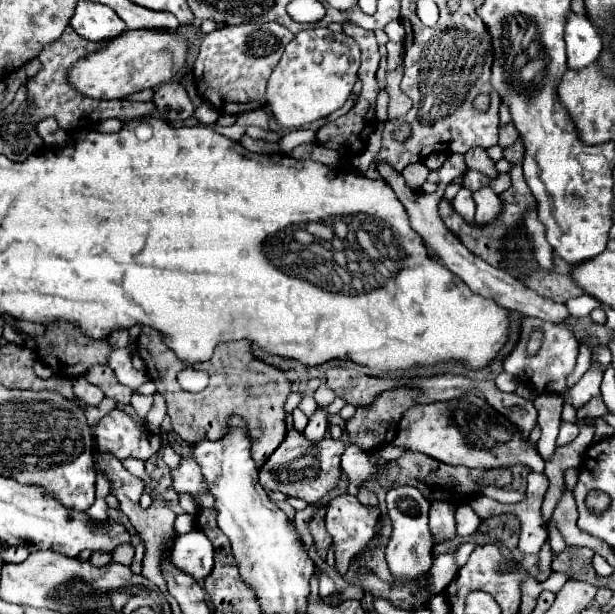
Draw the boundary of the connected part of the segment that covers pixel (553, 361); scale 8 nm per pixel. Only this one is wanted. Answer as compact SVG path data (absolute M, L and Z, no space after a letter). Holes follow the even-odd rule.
M525 317L523 329L521 329L521 339L519 339L515 351L505 359L505 371L513 373L519 381L535 387L539 393L545 393L545 391L563 393L565 391L565 379L573 371L577 355L579 355L579 343L573 337L569 325L547 323L547 321L541 321L541 319L535 319L535 317ZM535 329L539 329L543 333L543 341L541 341L539 351L535 355L529 355L527 353L527 341L529 341L529 335Z

